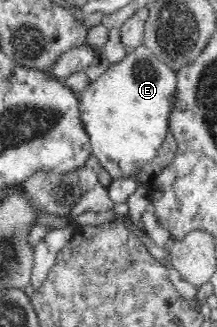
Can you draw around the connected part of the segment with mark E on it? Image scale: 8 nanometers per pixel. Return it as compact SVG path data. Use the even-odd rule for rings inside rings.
M143 42L126 52L119 62L113 62L97 80L90 81L87 88L78 94L81 120L92 144L92 153L108 170L112 179L136 177L145 164L157 156L170 132L169 120L174 110L173 96L178 90L177 79L176 70L160 60L157 53Z

